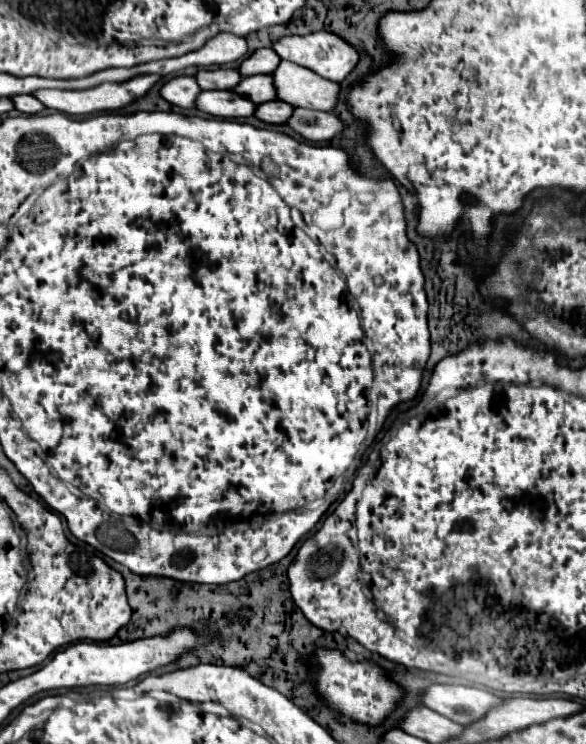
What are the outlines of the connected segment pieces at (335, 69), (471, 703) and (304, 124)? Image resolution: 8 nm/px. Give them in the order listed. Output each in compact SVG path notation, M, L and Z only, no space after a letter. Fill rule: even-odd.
M317 31L317 33L305 35L305 37L283 37L283 39L275 41L271 45L271 49L281 59L287 59L287 61L297 63L301 67L307 67L307 69L315 71L317 75L321 75L329 81L335 81L335 83L341 83L359 61L359 53L349 43L345 43L341 37L337 37L329 31Z
M433 683L425 687L421 695L421 703L439 713L447 719L467 725L477 721L491 709L495 703L501 703L503 699L495 697L491 691L477 689L477 687L465 687L465 685L441 685Z
M293 109L287 125L307 141L329 141L341 133L341 121L333 113L313 109Z

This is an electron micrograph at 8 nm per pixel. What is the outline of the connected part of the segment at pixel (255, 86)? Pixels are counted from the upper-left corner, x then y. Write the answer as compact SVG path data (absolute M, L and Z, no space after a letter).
M249 75L243 77L235 87L233 93L251 99L255 105L273 101L277 95L273 93L273 79L269 75Z

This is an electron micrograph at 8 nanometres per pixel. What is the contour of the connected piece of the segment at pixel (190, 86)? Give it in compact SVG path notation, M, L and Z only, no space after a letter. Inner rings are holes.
M173 77L171 81L167 81L161 87L159 95L165 101L177 105L177 107L191 109L191 107L195 107L195 99L197 99L199 91L201 91L201 87L197 85L195 79L191 79L191 77Z

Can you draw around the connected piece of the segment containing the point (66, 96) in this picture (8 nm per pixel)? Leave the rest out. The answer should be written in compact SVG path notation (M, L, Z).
M137 75L129 81L123 83L101 83L97 87L91 89L83 89L83 91L61 91L61 89L39 89L33 93L33 97L37 97L47 109L55 109L67 115L89 115L89 113L101 113L101 111L113 111L113 109L121 109L125 105L129 105L131 101L135 101L137 97L143 97L153 83L159 81L159 75Z

